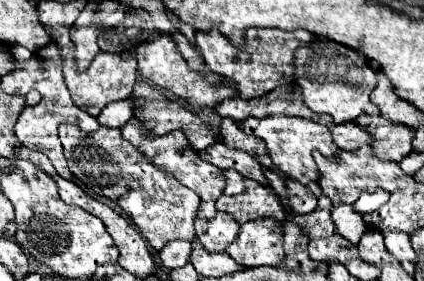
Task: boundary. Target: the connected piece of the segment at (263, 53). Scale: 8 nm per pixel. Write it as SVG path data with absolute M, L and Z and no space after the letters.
M249 29L247 39L245 39L245 49L237 49L229 41L225 41L225 37L221 37L219 31L211 31L211 33L199 31L195 37L199 49L203 51L203 59L207 67L213 73L219 73L235 81L239 97L245 101L255 99L259 95L267 95L277 85L291 83L293 81L293 67L291 67L293 53L299 45L311 43L311 39L313 35L303 29L291 31L291 33L281 31L281 29Z

